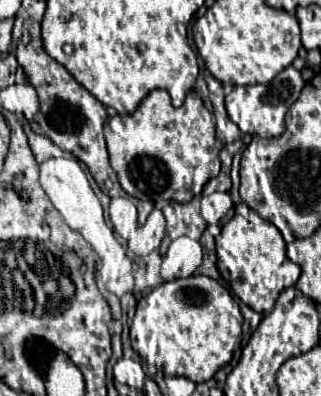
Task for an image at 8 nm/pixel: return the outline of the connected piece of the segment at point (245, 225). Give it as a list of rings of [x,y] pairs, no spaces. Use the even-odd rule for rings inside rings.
[[[254,210],[248,216],[236,214],[228,224],[222,226],[220,236],[216,238],[218,270],[222,278],[230,284],[232,292],[260,314],[268,314],[274,308],[278,294],[284,288],[290,288],[300,278],[300,268],[286,256],[286,242],[280,230],[262,220]]]

